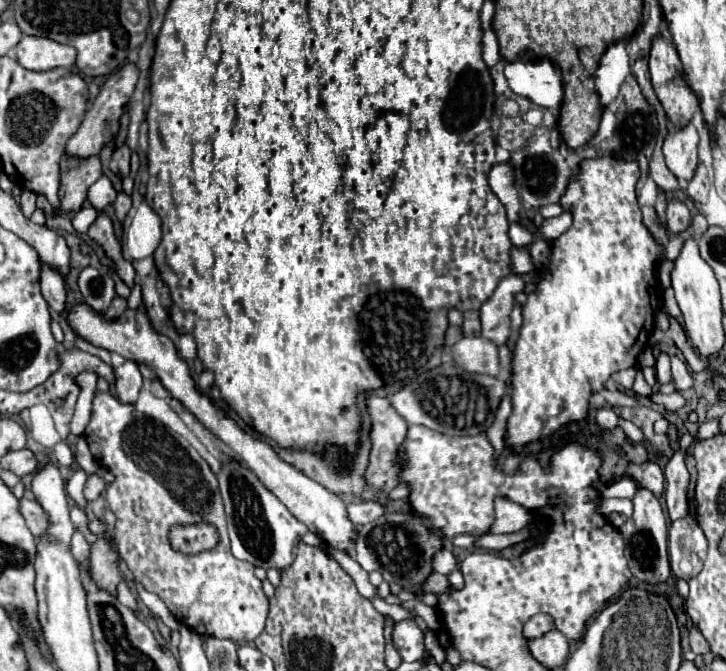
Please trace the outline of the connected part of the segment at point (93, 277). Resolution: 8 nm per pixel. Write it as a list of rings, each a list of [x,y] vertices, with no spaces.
[[[92,266],[84,268],[80,272],[80,278],[78,278],[78,288],[82,292],[82,298],[84,302],[94,308],[96,312],[106,312],[110,302],[116,298],[116,286],[114,286],[114,280],[106,274],[106,272],[100,272]]]

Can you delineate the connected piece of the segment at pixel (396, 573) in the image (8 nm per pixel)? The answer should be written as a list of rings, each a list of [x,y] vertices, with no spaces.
[[[394,512],[394,514],[384,514],[360,528],[360,534],[356,538],[354,558],[366,572],[380,570],[386,582],[398,582],[404,586],[404,590],[420,594],[420,584],[430,576],[432,554],[438,548],[442,548],[440,538],[434,536],[430,528],[424,526],[422,518],[418,518],[416,514]]]

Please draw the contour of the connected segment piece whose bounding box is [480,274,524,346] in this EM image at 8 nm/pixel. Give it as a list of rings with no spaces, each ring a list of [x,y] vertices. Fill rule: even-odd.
[[[508,274],[480,308],[482,336],[496,346],[504,344],[510,336],[510,312],[514,308],[514,294],[524,290],[524,280],[518,274]]]

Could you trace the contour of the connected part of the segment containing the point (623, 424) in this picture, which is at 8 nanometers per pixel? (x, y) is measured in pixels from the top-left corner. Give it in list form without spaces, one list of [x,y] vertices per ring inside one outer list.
[[[620,418],[620,428],[624,430],[624,434],[626,434],[626,436],[628,436],[632,442],[642,442],[642,440],[644,440],[642,430],[640,430],[638,426],[634,426],[632,422],[624,420],[624,418]]]

